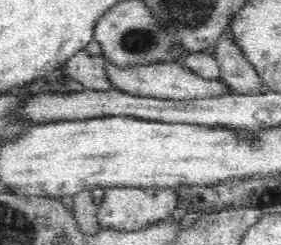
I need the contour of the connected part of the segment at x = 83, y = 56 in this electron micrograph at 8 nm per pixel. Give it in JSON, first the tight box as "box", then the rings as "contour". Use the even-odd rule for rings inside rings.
{"box":[64,51,115,89],"contour":[[[80,51],[67,60],[64,69],[73,80],[81,82],[85,89],[115,89],[115,85],[111,85],[111,79],[107,79],[109,75],[105,71],[105,59],[101,55],[92,56],[86,51]]]}

